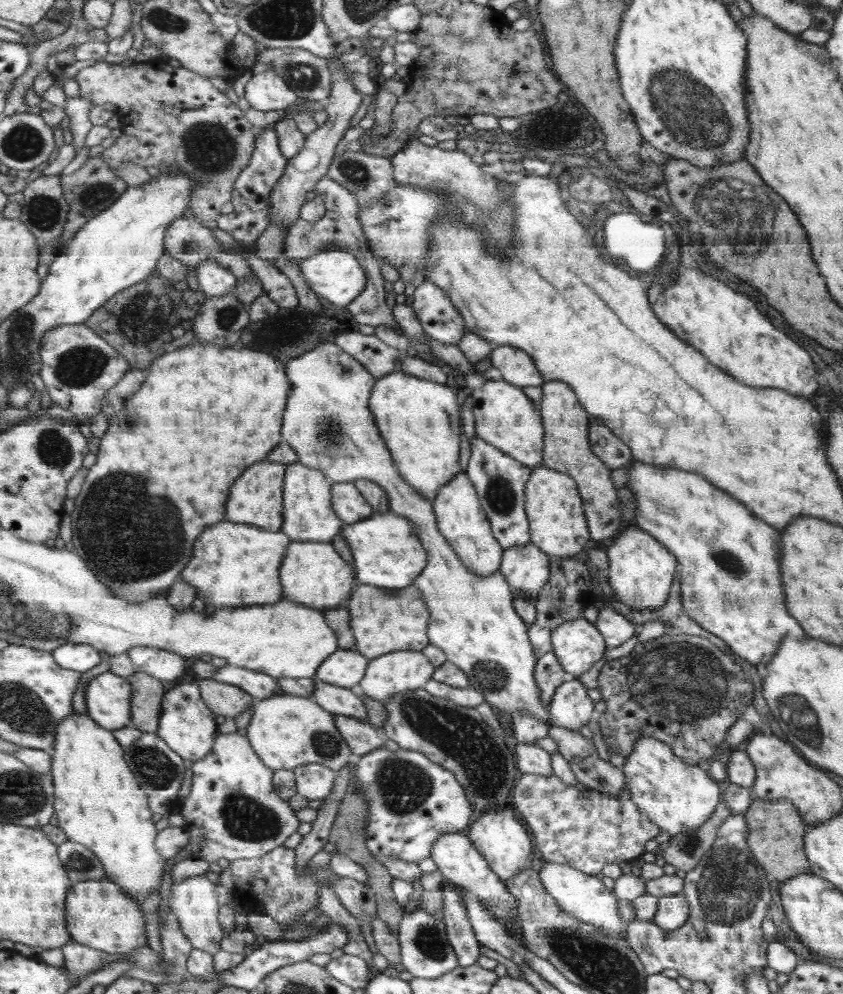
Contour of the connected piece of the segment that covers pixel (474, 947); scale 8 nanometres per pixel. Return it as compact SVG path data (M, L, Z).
M444 880L440 890L443 899L443 922L445 930L448 932L449 942L457 952L460 965L469 967L476 964L480 957L481 942L478 942L477 935L474 934L473 925L466 914L464 900L451 888L450 882Z

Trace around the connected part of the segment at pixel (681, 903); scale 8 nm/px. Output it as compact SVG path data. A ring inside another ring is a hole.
M682 893L670 894L658 899L657 911L652 922L661 932L672 931L680 928L688 920L689 912L687 898Z

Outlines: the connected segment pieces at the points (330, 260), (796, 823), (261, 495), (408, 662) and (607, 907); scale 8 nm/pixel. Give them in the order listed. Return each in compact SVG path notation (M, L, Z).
M328 248L310 258L302 259L301 272L309 288L318 298L330 301L332 305L346 307L351 305L368 284L368 272L362 267L356 255L344 249Z
M758 797L750 804L744 815L749 826L749 849L757 856L758 862L765 866L766 873L775 876L780 883L802 873L812 873L809 858L805 854L805 836L808 826L800 812L788 799L764 801Z
M258 462L258 466L250 466L246 474L238 480L238 486L234 486L234 494L230 496L230 510L228 520L262 526L264 530L280 530L284 516L285 474L288 465L280 462Z
M397 650L370 660L369 666L365 670L365 677L362 678L357 689L362 689L366 696L385 702L390 700L390 697L406 692L408 689L423 688L430 681L432 672L434 672L434 666L428 662L428 658L422 652Z
M550 861L542 866L540 878L545 890L553 896L561 905L561 909L568 914L574 915L582 922L590 923L606 931L612 937L625 937L626 934L618 934L622 930L620 926L620 916L616 910L616 898L614 894L602 886L597 875L588 876L585 871L574 869L574 867L556 864Z

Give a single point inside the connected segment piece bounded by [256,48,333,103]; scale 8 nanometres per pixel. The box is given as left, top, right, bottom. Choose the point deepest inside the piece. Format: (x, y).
(308, 74)

